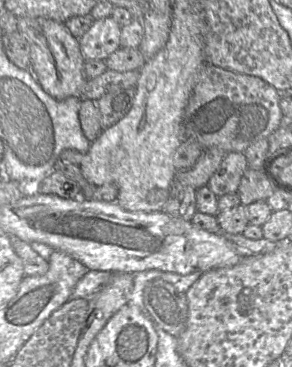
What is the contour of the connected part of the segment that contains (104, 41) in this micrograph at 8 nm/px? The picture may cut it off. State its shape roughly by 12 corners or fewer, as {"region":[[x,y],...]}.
{"region":[[96,19],[80,37],[87,59],[103,59],[120,45],[122,26]]}

